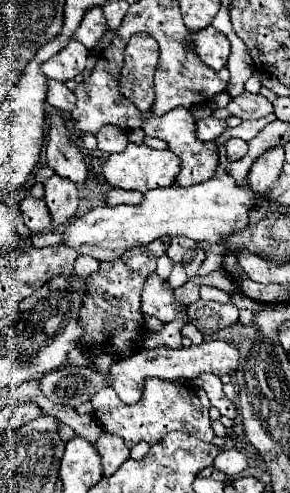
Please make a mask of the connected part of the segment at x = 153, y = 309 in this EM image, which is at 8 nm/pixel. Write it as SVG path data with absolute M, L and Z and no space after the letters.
M152 273L146 279L144 291L142 291L142 311L146 315L154 315L162 323L170 323L186 309L178 303L170 283L160 279L156 273Z

